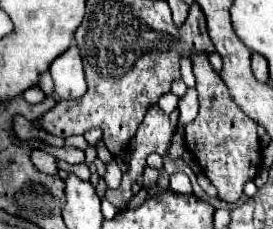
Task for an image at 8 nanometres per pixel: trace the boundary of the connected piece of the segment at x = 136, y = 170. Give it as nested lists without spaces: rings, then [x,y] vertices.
[[[155,103],[147,109],[143,123],[137,129],[137,135],[129,141],[127,145],[127,153],[129,153],[129,169],[123,175],[121,187],[119,189],[107,189],[105,197],[113,203],[113,205],[121,205],[127,199],[133,197],[133,183],[137,183],[137,179],[143,175],[145,169],[145,161],[151,153],[159,153],[161,157],[165,157],[169,153],[171,147],[171,139],[173,139],[173,129],[169,125],[169,115],[161,111],[161,107]]]

